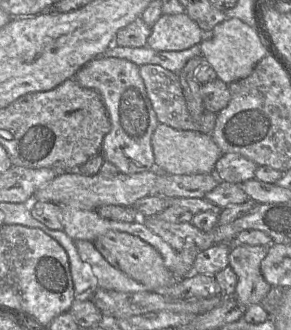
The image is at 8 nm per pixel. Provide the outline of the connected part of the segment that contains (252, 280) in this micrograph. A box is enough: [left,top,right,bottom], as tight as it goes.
[229,242,272,308]

